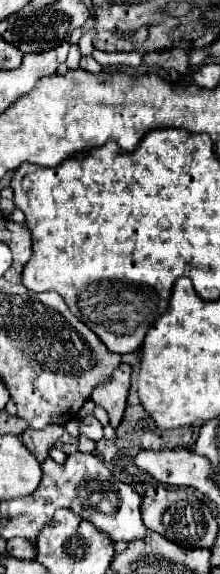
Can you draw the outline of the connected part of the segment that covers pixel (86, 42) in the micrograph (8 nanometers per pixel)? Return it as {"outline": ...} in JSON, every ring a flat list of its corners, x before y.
{"outline":[[89,28,89,30,83,34,83,38,79,40,79,50,81,50,83,56,89,56,89,54,95,50,95,46,93,46,93,36,95,36,95,28]]}

